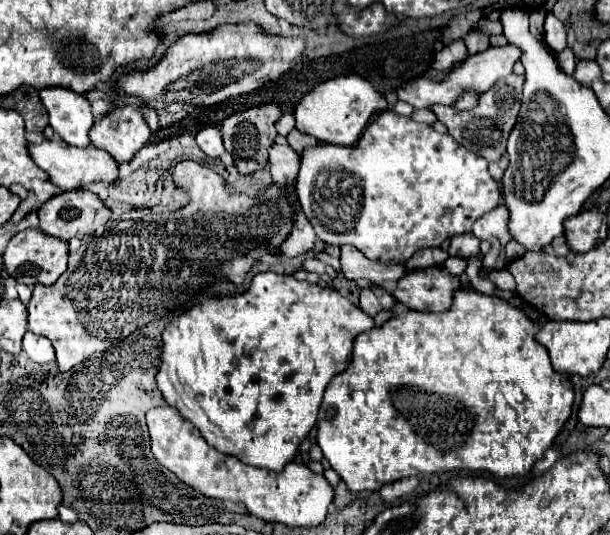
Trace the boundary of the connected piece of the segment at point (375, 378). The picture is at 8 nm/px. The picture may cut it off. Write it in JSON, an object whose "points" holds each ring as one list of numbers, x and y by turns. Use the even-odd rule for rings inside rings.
{"points":[[457,290,455,302,451,310,431,314,431,312,405,312,403,316,393,316,379,328,371,328,357,336,351,364,345,372,337,374,323,396,323,404,319,408,317,420,317,442,323,450,323,456,329,460,331,468,341,476,351,492,375,492,385,484,395,480,417,476,417,474,433,474,437,470,487,470,497,476,523,476,531,470,531,466,543,456,543,452,553,444,561,426,571,414,573,406,573,384,569,384,569,376,553,370,547,350,535,340,539,326,531,322,523,310,509,306,505,300,497,296,485,296,475,290]]}

